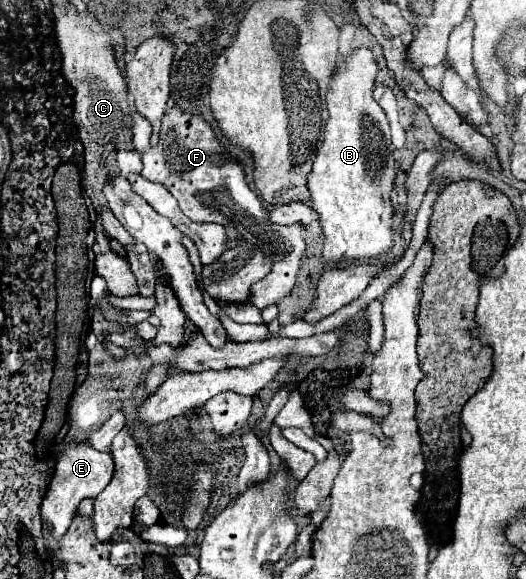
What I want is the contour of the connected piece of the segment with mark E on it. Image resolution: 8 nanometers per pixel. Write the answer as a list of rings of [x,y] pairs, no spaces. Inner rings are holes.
[[[84,443],[66,447],[62,451],[62,455],[56,463],[52,481],[48,485],[48,491],[44,495],[44,501],[40,505],[42,525],[52,535],[54,541],[62,541],[62,537],[68,533],[68,529],[76,517],[78,505],[84,499],[96,499],[96,495],[102,493],[102,489],[110,483],[112,473],[114,473],[114,461],[112,461],[110,453],[100,453]]]

